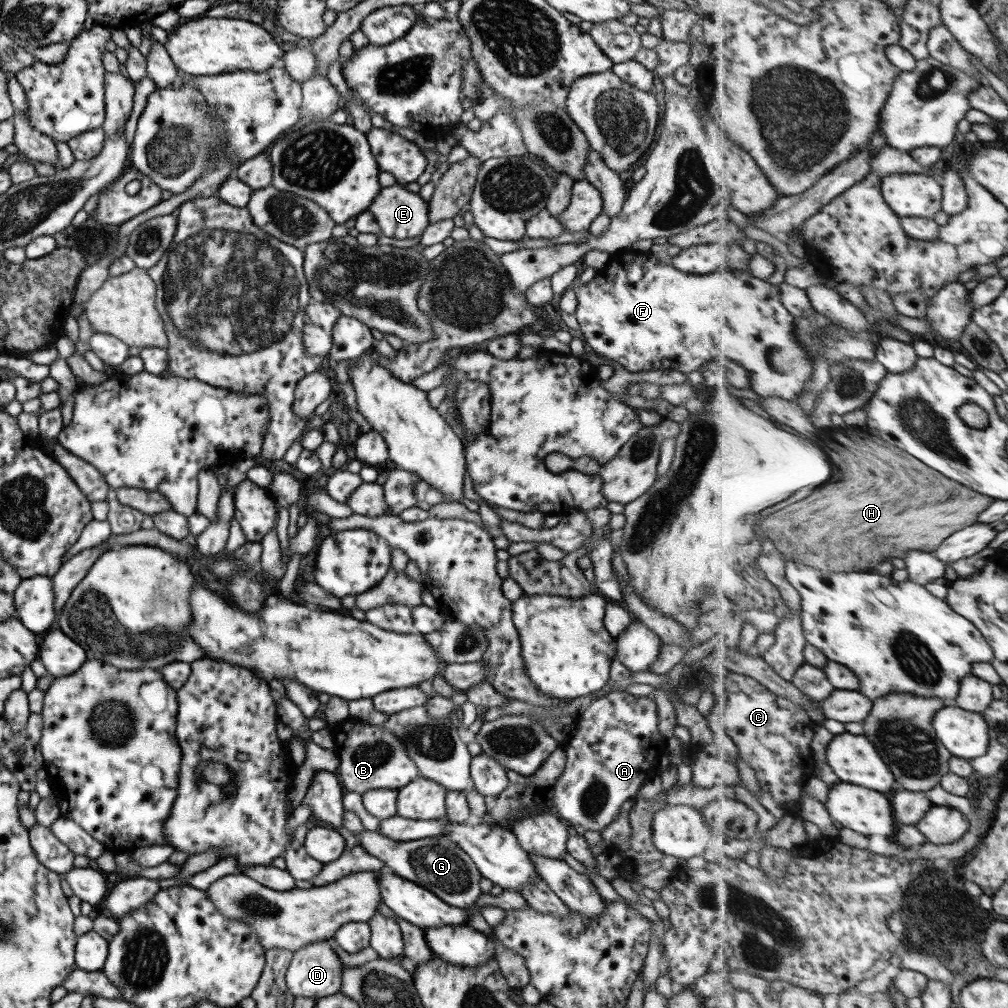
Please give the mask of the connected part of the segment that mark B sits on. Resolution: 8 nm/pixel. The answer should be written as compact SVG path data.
M345 722L341 728L343 730L335 738L337 753L334 774L344 792L351 791L361 795L367 791L397 790L418 778L417 768L405 755L401 741L389 735L381 726L366 722L363 726L349 726L349 722Z

